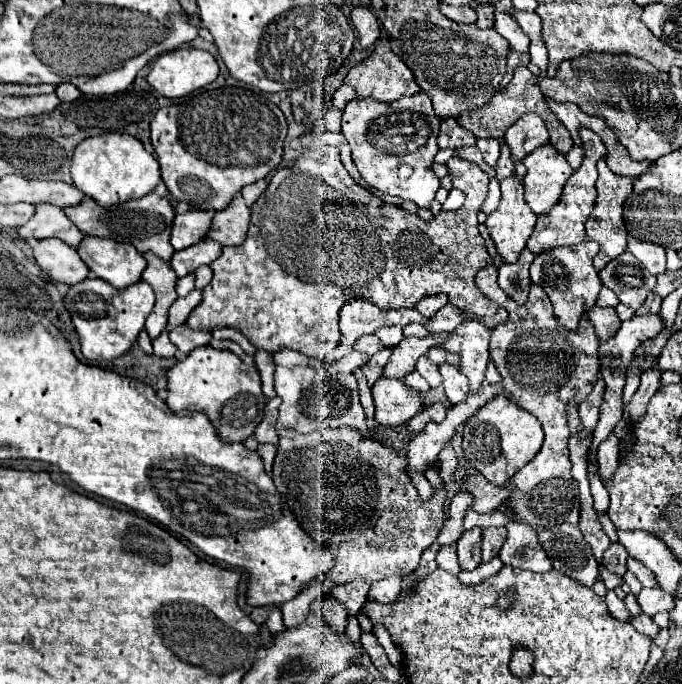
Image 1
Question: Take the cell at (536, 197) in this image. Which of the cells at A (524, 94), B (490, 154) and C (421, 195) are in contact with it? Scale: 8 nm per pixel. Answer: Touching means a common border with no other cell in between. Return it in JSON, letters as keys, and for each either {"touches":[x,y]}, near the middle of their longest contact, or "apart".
{"A":{"touches":[556,148]},"B":"apart","C":"apart"}

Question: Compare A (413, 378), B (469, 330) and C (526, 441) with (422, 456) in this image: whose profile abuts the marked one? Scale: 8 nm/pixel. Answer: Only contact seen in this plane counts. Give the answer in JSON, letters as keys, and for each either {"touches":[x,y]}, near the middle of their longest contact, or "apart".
{"A":"apart","B":{"touches":[478,389]},"C":{"touches":[485,403]}}

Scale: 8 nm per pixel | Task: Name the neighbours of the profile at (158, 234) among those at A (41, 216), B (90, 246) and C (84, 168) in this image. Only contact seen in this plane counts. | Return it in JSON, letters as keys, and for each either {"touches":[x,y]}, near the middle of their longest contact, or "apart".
{"A":{"touches":[72,222]},"B":{"touches":[117,240]},"C":{"touches":[116,204]}}

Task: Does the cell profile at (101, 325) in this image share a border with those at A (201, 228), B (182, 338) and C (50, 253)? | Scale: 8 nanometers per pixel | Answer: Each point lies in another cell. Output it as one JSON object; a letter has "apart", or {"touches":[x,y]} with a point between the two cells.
{"A":"apart","B":"apart","C":{"touches":[81,281]}}

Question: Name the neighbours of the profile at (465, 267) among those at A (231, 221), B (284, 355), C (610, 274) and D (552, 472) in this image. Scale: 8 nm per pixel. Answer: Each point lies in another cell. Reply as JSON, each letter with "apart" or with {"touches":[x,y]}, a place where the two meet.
{"A":{"touches":[245,235]},"B":{"touches":[285,347]},"C":"apart","D":{"touches":[490,298]}}

